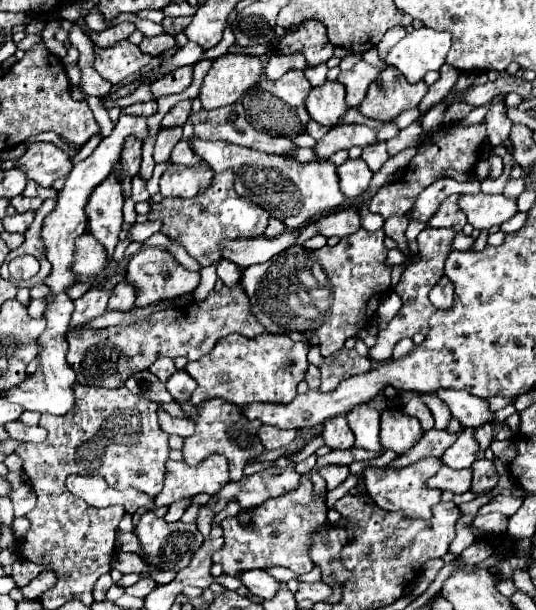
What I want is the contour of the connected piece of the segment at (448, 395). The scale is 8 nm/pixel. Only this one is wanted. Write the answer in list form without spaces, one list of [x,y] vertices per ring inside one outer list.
[[[435,389],[421,395],[435,395],[441,397],[441,401],[447,403],[451,409],[451,415],[461,421],[463,427],[479,427],[483,423],[493,421],[493,413],[487,407],[485,399],[473,397],[471,393],[459,391],[459,389]]]

